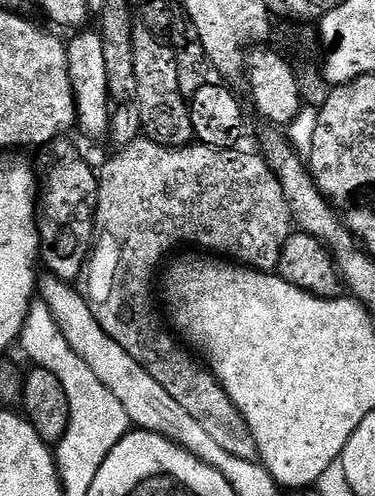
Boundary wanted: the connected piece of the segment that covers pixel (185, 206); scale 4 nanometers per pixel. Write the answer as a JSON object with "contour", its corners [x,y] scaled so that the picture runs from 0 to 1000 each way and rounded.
{"contour":[[[384,274],[320,296],[304,319],[272,331],[259,351],[259,444],[248,500],[221,554],[221,591],[237,609],[264,661],[320,694],[347,718],[360,718],[429,780],[509,831],[520,847],[563,877],[563,887],[637,927],[688,929],[680,879],[648,847],[648,831],[627,823],[616,798],[584,774],[568,748],[549,742],[448,663],[429,659],[429,641],[408,619],[408,558],[432,542],[440,512],[480,488],[528,488],[539,506],[597,516],[640,534],[709,548],[736,546],[755,492],[787,464],[781,423],[771,417],[749,365],[704,317],[651,310],[651,300],[587,302],[533,290],[437,294]]]}

